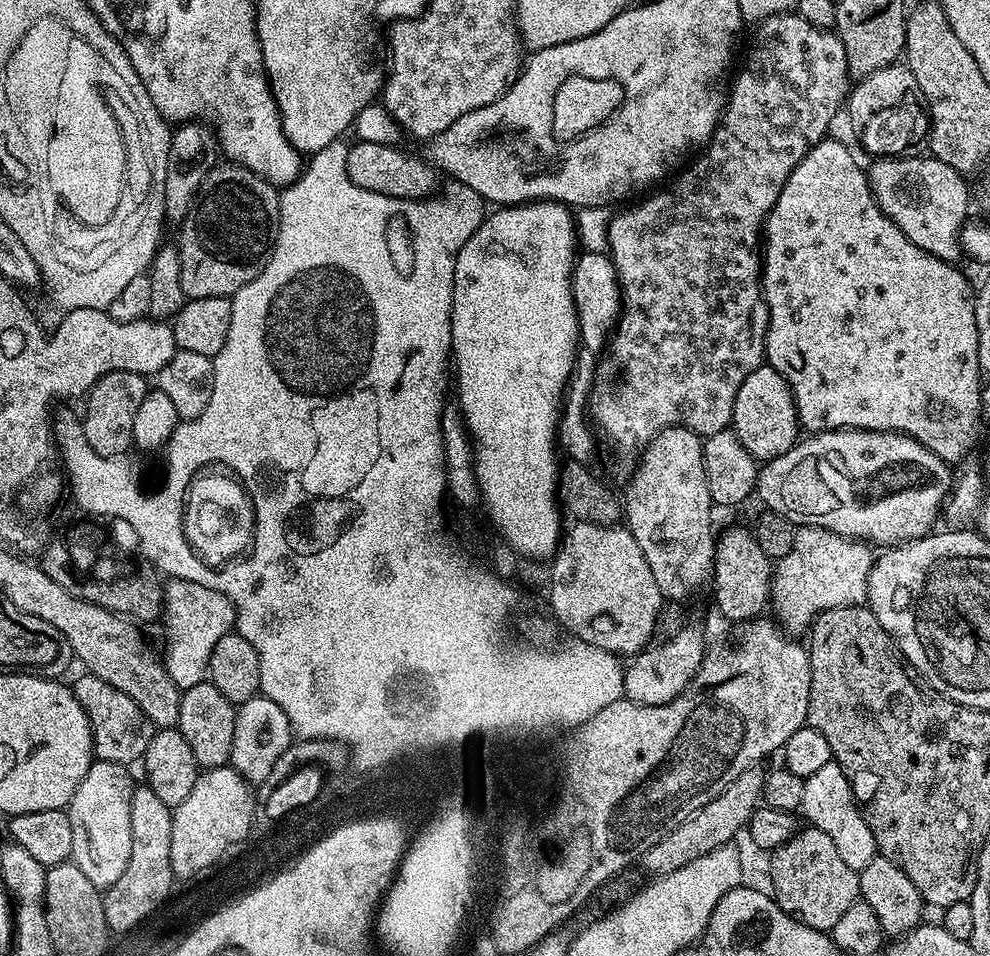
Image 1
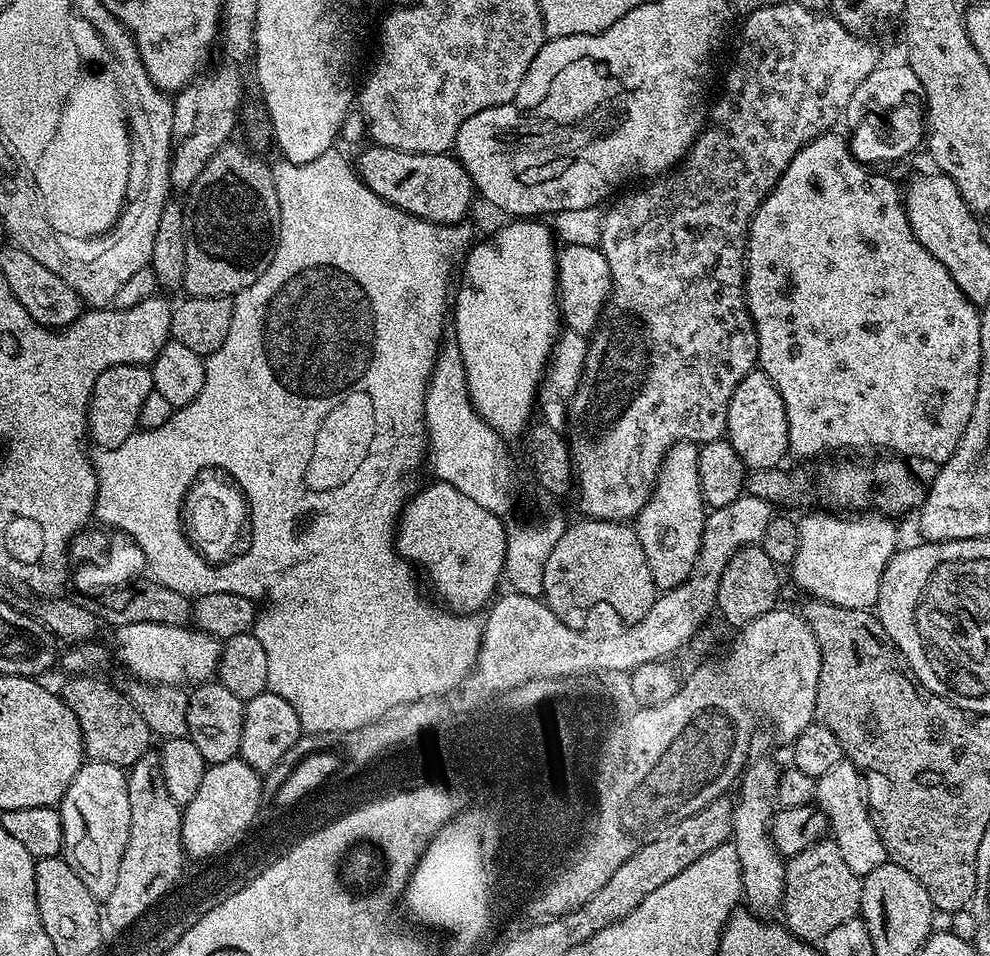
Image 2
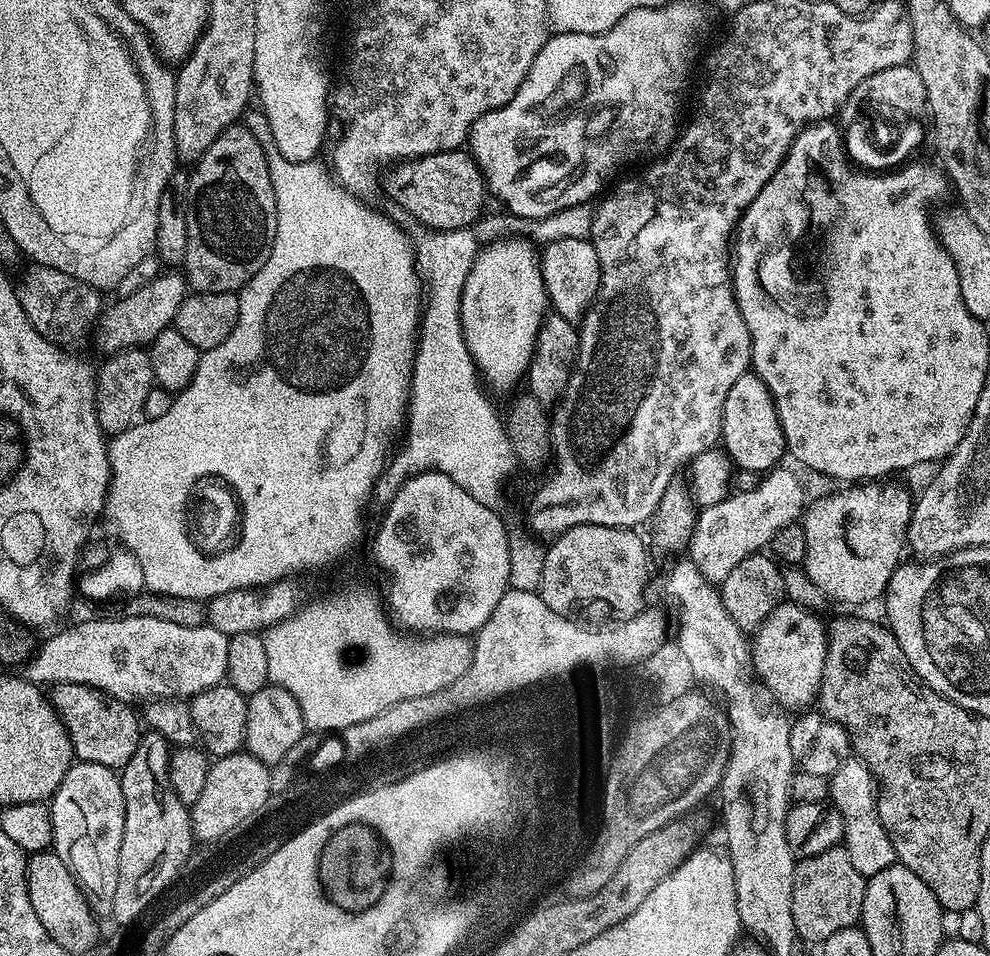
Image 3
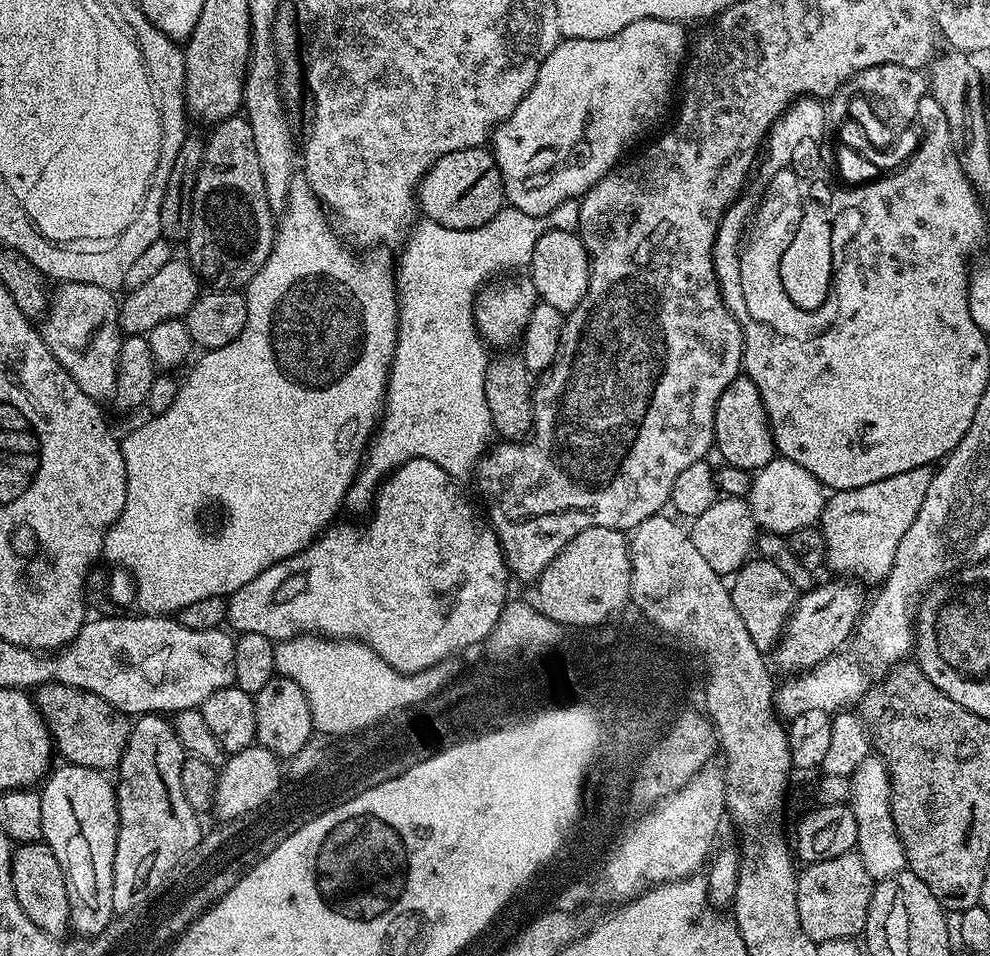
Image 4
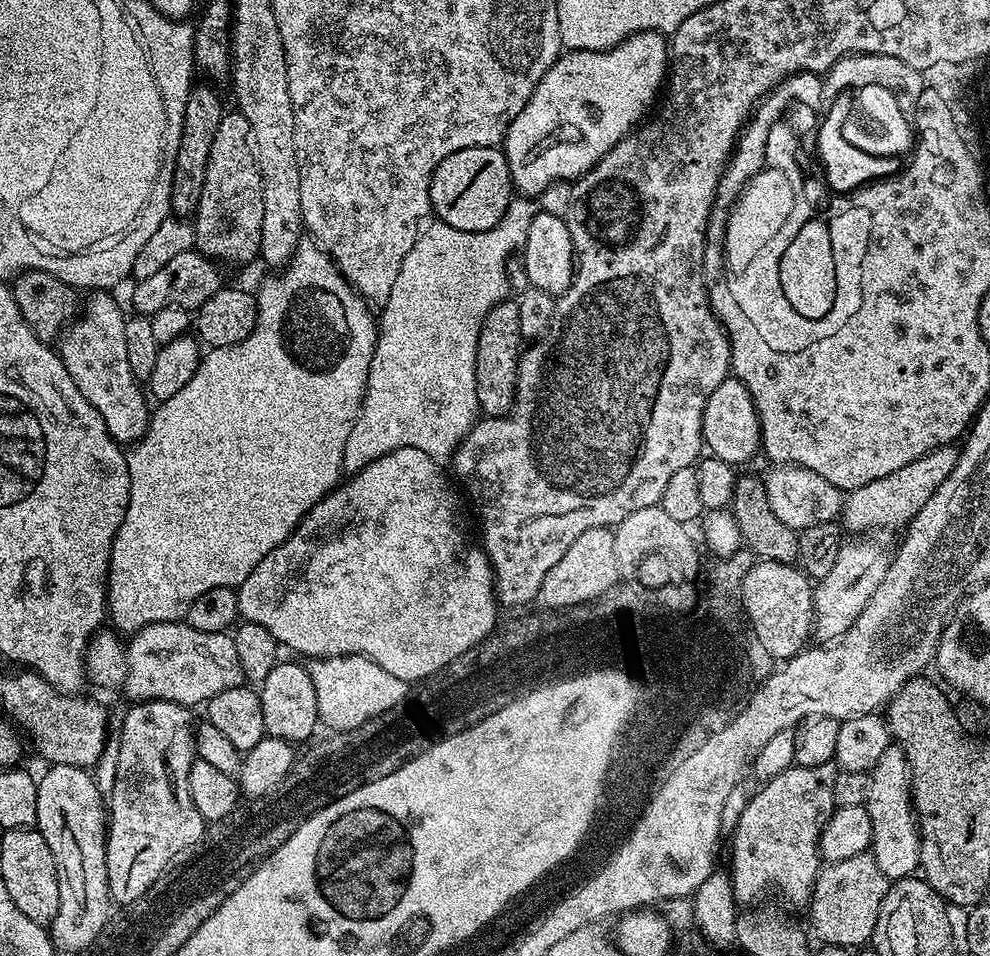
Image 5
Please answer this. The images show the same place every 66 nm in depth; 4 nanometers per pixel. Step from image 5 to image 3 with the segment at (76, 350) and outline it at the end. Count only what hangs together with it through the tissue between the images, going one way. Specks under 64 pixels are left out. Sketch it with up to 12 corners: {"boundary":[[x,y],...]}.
{"boundary":[[35,262],[16,288],[34,330],[72,350],[102,316],[102,292]]}

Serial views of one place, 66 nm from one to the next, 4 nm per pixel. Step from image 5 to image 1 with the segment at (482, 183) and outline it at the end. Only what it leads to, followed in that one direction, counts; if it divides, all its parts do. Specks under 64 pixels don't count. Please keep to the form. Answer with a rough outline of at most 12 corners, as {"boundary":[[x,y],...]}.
{"boundary":[[357,139],[354,186],[403,200],[433,195],[437,169],[403,147]]}

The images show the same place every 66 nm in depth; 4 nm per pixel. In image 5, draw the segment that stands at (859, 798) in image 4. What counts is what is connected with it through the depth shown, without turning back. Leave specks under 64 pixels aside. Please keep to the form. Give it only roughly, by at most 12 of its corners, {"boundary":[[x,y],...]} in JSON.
{"boundary":[[908,760],[873,766],[870,855],[892,882],[920,867]]}

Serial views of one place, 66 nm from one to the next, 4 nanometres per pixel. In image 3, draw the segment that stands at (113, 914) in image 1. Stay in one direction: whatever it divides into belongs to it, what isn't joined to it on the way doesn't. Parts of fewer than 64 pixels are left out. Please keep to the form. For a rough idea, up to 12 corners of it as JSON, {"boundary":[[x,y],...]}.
{"boundary":[[145,731],[119,773],[112,911],[134,919],[188,852],[168,740]]}

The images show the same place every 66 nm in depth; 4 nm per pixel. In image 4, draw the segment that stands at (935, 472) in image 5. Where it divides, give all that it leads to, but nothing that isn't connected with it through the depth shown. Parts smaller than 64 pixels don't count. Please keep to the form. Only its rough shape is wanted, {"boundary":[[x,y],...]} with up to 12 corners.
{"boundary":[[931,467],[833,491],[827,567],[873,586],[918,518]]}

